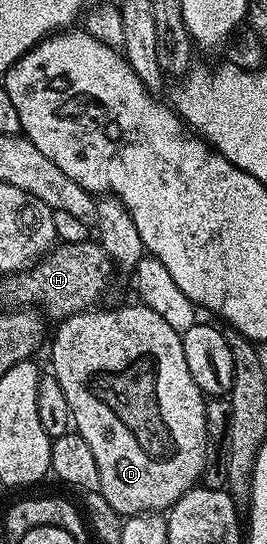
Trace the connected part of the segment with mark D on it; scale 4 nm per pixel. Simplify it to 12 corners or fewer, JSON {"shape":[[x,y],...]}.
{"shape":[[155,310],[76,312],[51,374],[122,518],[210,459],[207,397]]}

